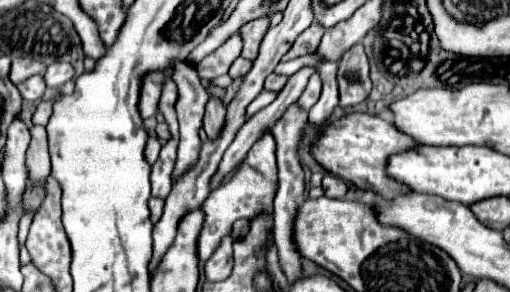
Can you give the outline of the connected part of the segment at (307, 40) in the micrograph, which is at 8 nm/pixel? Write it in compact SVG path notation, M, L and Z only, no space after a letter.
M312 23L306 31L296 39L296 45L292 45L290 51L288 51L282 58L283 62L290 61L290 59L296 59L296 57L302 57L302 55L308 55L308 53L314 53L320 39L324 35L324 29L316 23Z

